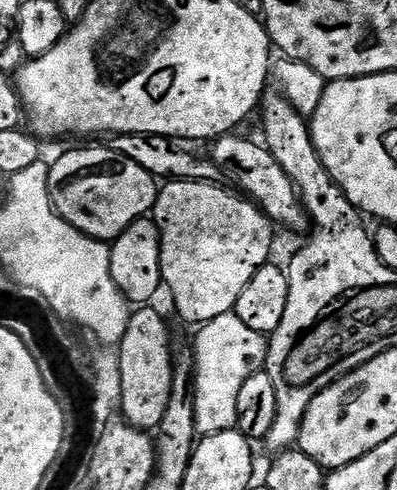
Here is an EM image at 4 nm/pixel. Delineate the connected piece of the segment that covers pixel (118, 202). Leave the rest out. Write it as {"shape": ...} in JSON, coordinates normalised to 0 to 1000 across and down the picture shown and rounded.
{"shape":[[[277,298],[259,300],[209,300],[202,308],[179,308],[171,316],[159,316],[136,335],[123,341],[118,361],[118,384],[128,390],[128,416],[139,420],[139,433],[151,439],[174,459],[184,459],[209,480],[222,480],[229,488],[257,488],[262,492],[285,492],[315,467],[325,467],[325,459],[335,459],[355,445],[378,441],[390,427],[390,400],[395,396],[395,367],[388,357],[375,355],[365,345],[355,345],[355,337],[345,337],[345,329],[335,329],[312,316],[297,316],[292,308],[280,306]]]}

